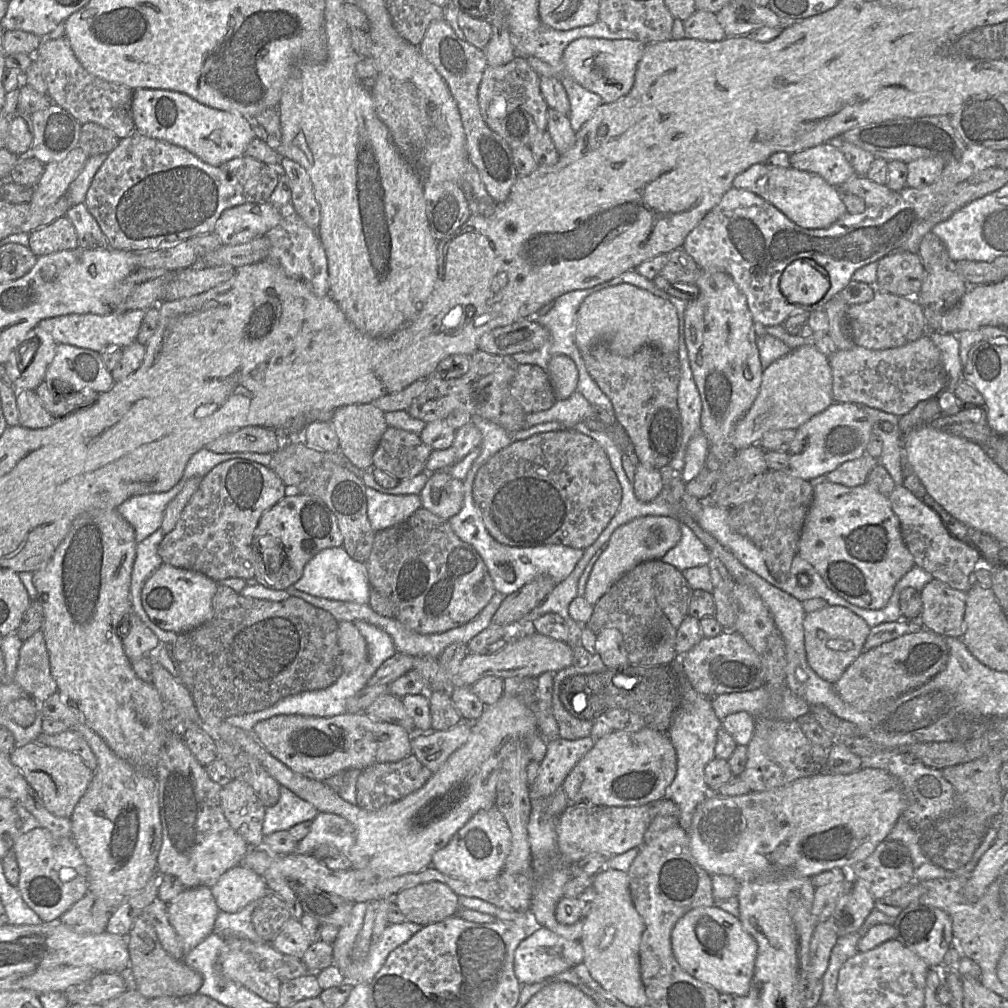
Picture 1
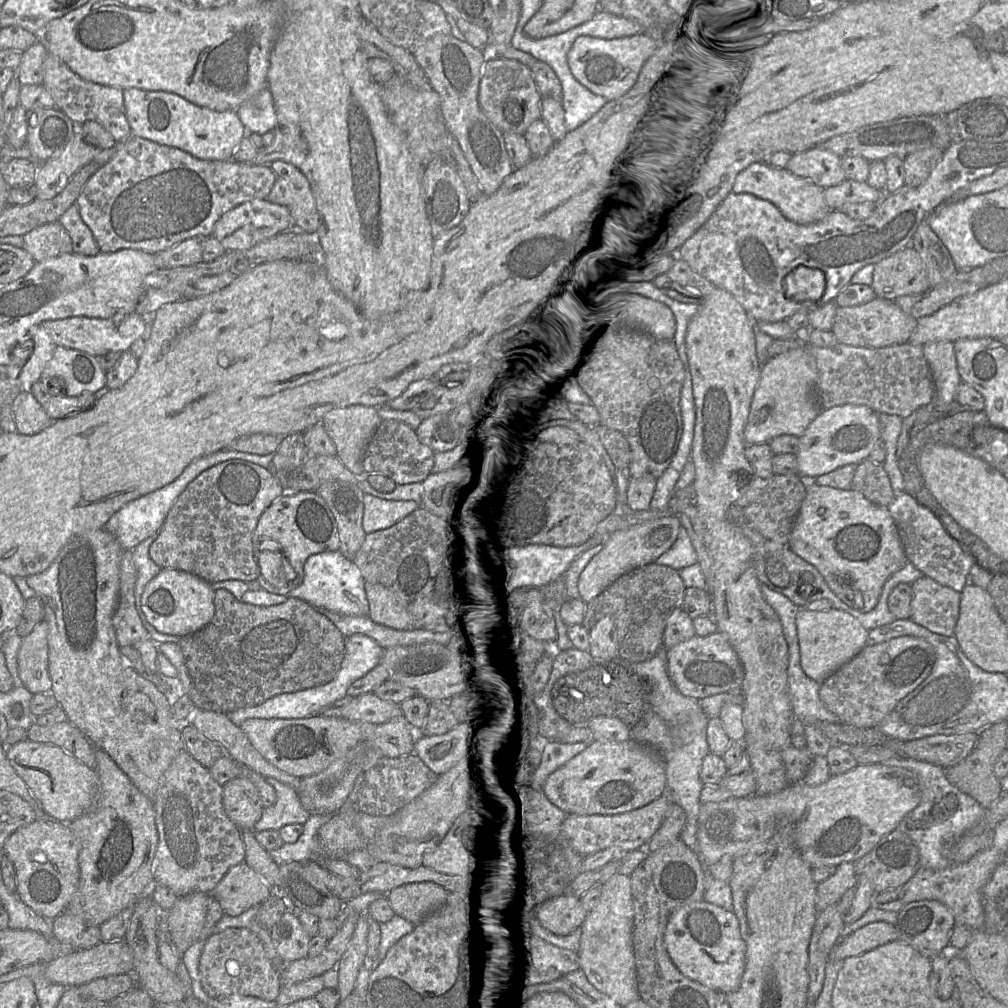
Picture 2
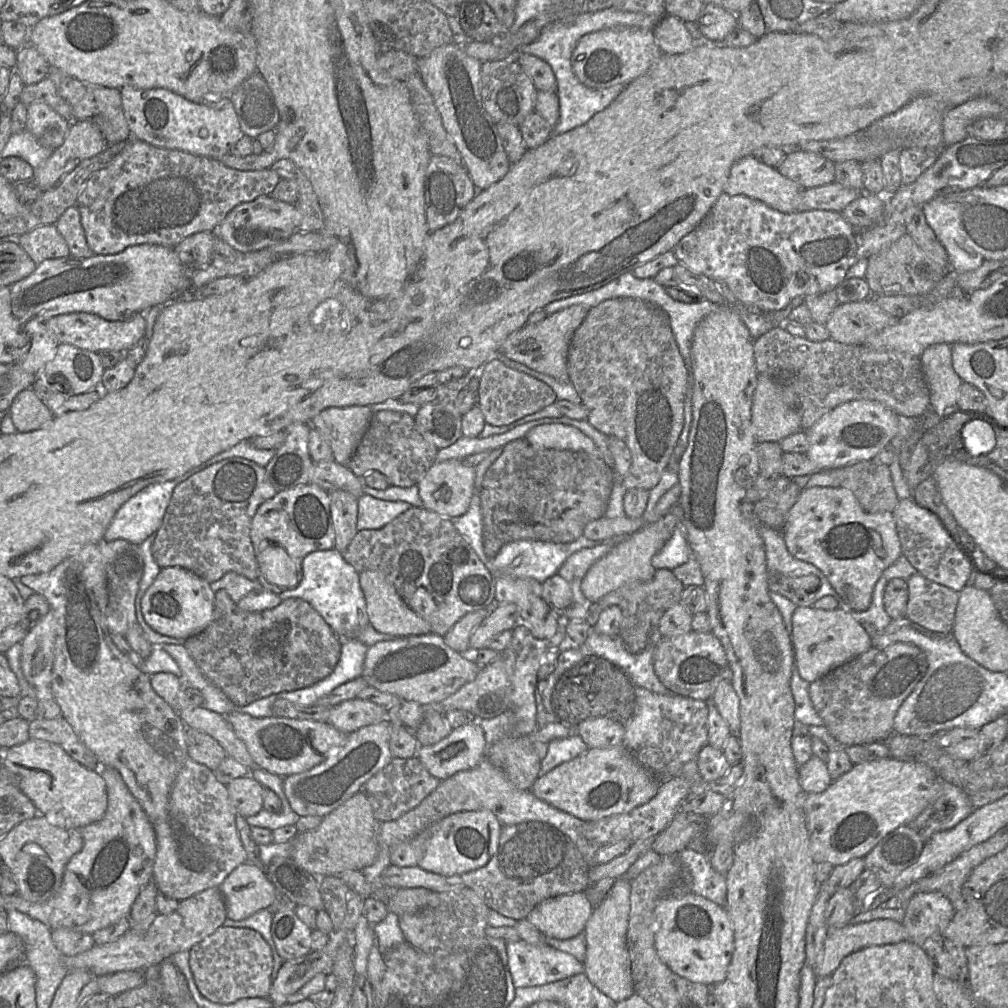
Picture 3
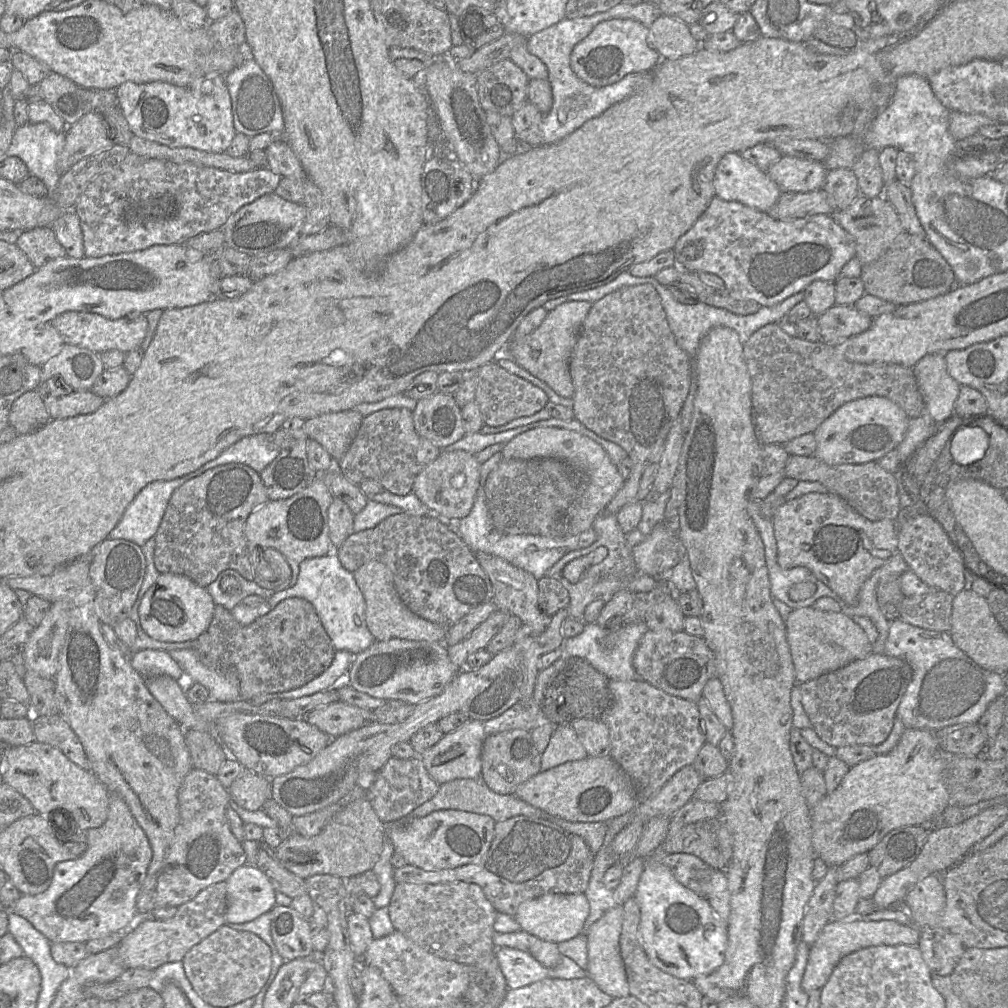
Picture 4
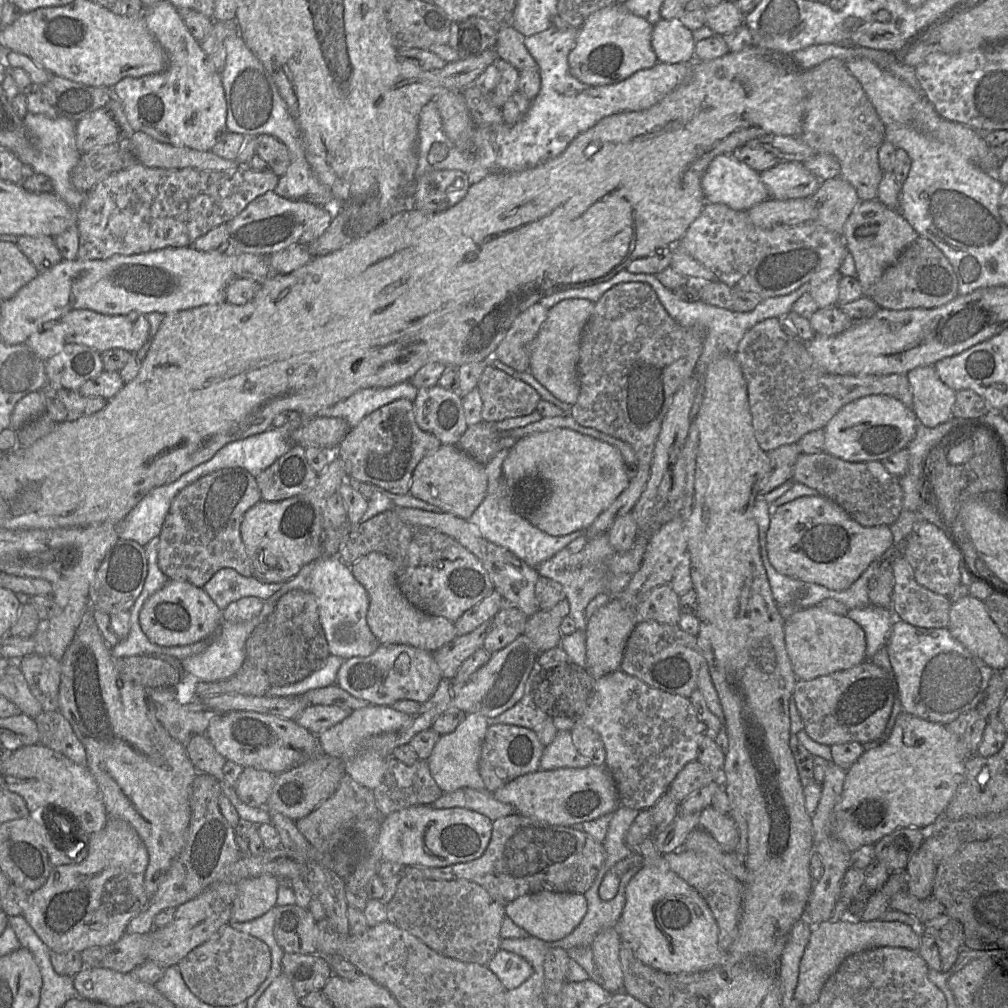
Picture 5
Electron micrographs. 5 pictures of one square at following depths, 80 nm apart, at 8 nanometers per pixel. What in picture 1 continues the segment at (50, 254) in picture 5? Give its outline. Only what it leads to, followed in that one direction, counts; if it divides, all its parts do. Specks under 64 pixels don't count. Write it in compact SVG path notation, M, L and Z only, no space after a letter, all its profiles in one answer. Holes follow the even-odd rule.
M62 216L50 224L29 233L28 248L37 256L78 247L78 237L72 222Z

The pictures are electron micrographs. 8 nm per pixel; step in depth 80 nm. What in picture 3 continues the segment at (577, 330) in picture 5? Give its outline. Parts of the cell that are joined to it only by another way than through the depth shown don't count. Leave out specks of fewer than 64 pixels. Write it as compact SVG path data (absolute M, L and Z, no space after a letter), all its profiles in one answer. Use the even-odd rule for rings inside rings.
M573 305L547 315L538 323L526 323L506 338L498 351L498 355L505 356L533 370L552 376L559 382L571 381L567 367L568 350L572 336L585 318L588 309L586 306Z

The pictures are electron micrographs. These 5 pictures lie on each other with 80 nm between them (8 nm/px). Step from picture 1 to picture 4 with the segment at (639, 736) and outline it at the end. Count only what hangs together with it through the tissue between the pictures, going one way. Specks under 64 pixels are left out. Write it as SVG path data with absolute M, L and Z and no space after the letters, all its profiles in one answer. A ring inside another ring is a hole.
M590 757L540 771L517 787L514 795L545 813L569 822L608 822L638 804L629 779L610 757Z

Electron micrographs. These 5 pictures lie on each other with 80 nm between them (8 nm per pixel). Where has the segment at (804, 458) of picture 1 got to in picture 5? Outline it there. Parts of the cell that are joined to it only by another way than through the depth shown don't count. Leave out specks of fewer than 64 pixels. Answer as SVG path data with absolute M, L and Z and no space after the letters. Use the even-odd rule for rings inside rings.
M891 396L859 398L842 407L823 428L824 452L847 462L882 462L908 446L915 437L918 423L913 409Z

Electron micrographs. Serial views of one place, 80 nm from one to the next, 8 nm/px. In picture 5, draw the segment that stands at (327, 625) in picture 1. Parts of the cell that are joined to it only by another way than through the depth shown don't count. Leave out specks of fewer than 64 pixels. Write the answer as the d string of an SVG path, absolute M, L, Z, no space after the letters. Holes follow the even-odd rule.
M296 589L283 594L272 612L247 638L245 655L246 660L266 674L271 686L287 686L300 682L322 667L330 652L315 597L309 592Z

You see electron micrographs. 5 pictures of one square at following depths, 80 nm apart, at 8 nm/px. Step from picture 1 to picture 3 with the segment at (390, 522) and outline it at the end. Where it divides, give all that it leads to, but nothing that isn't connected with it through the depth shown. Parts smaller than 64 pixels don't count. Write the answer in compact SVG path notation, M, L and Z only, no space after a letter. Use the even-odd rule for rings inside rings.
M364 493L358 499L357 530L380 529L411 507L409 503L404 501L380 500Z

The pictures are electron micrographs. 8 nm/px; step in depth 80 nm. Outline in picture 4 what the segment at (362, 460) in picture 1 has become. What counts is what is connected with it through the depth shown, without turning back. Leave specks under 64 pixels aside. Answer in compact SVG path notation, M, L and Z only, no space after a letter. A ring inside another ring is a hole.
M355 409L328 412L305 419L302 430L338 461L351 445L363 418Z

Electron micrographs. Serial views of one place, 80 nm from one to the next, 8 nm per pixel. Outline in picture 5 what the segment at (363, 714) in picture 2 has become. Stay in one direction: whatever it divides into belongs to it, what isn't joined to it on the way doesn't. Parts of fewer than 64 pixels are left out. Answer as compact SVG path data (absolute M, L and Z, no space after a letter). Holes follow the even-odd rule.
M308 705L294 721L317 735L348 717L353 710L333 705Z

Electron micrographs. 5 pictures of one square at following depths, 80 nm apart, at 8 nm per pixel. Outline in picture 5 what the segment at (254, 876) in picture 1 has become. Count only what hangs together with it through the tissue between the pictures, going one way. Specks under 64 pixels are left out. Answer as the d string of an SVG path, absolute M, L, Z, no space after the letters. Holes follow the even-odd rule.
M273 875L247 878L237 884L230 921L248 922L276 906L279 880Z

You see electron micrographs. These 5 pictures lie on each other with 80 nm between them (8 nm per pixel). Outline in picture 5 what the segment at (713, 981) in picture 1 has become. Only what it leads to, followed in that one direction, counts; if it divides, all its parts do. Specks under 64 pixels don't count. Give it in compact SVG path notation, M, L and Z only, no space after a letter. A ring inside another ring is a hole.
M651 837L638 847L644 859L643 867L629 881L625 892L625 906L615 925L621 942L632 949L634 956L645 965L665 974L700 973L723 965L726 952L718 944L719 928L701 895L670 870Z

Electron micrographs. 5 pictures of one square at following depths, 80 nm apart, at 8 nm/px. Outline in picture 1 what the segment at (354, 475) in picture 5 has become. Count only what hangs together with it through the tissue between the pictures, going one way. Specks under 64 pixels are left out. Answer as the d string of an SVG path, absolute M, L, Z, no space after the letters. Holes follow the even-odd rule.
M388 426L373 454L372 465L399 481L410 479L425 471L431 452L417 434Z

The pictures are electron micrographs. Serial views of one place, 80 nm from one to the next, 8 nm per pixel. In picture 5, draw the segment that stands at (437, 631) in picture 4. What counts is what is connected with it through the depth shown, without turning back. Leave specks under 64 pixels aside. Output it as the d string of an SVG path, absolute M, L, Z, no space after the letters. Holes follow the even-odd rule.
M371 552L350 566L356 580L369 595L366 621L381 645L406 644L434 652L457 636L455 623L412 605L399 588L393 561L381 552Z

